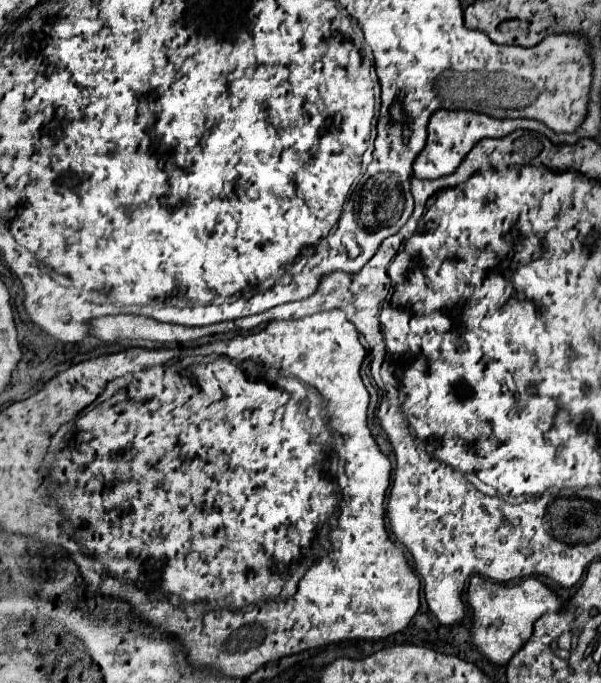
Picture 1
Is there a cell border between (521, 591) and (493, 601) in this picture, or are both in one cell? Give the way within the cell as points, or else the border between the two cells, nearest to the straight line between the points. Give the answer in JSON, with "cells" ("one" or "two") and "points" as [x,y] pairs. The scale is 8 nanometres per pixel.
{"cells":"one","points":[[507,597]]}

